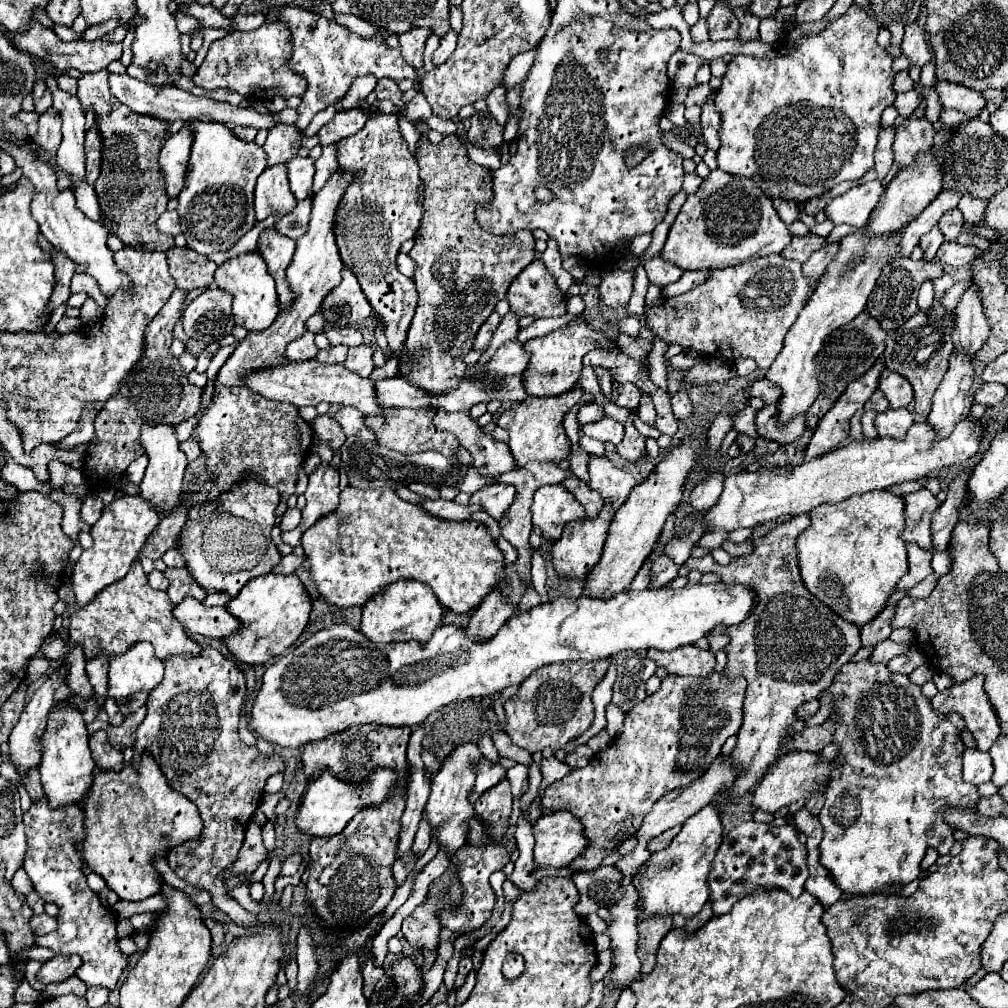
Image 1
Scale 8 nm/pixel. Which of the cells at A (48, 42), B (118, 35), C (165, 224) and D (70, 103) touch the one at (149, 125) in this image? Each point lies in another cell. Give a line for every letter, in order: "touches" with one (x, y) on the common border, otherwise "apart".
A: touches (94, 72)
B: apart
C: touches (158, 229)
D: touches (80, 102)

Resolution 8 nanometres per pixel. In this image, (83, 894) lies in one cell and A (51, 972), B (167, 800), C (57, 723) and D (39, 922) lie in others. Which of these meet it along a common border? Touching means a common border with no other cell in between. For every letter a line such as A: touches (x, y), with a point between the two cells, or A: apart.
A: touches (73, 954)
B: touches (83, 835)
C: touches (60, 805)
D: touches (49, 932)

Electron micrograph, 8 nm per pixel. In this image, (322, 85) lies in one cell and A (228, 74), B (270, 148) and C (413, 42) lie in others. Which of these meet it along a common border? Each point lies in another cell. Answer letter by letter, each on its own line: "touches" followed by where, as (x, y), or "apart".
A: touches (290, 53)
B: touches (297, 127)
C: touches (407, 61)

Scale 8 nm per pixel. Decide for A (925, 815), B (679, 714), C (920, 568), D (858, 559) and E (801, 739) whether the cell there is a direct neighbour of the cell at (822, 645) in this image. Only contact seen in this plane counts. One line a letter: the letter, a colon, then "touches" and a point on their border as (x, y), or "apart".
A: touches (837, 672)
B: touches (743, 696)
C: apart
D: touches (807, 586)
E: touches (788, 740)

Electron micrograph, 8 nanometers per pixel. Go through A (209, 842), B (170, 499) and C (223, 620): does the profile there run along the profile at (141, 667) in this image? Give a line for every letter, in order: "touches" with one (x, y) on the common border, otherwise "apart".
A: touches (160, 681)
B: apart
C: apart

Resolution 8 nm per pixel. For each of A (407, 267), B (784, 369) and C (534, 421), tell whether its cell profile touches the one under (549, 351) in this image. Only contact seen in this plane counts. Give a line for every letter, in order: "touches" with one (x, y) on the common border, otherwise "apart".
A: apart
B: apart
C: touches (553, 395)

